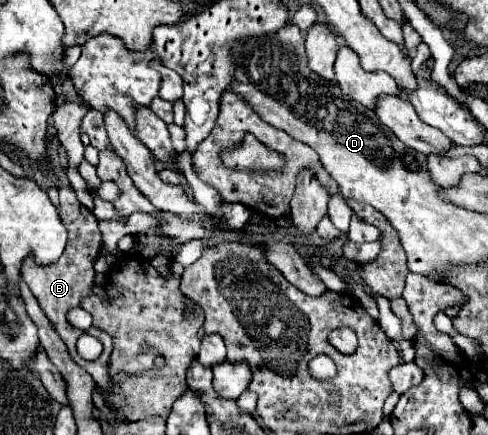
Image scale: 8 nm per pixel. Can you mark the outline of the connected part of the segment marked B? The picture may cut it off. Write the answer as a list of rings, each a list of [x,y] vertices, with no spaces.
[[[60,187],[60,219],[62,223],[68,227],[68,245],[62,253],[62,257],[54,263],[54,265],[38,265],[34,261],[34,257],[26,257],[26,261],[22,261],[22,277],[24,281],[28,283],[30,291],[34,293],[34,297],[38,299],[40,307],[44,309],[44,313],[50,317],[50,321],[54,323],[56,331],[60,333],[62,341],[66,343],[68,351],[70,351],[70,357],[82,367],[86,369],[92,379],[96,381],[96,385],[102,389],[102,397],[106,401],[106,385],[110,385],[110,375],[108,375],[108,361],[110,361],[110,353],[112,353],[112,339],[102,333],[100,329],[88,329],[86,333],[94,335],[96,339],[102,341],[104,345],[104,351],[102,355],[96,359],[96,361],[84,361],[78,353],[76,353],[76,339],[82,335],[82,329],[76,329],[74,325],[68,323],[68,311],[80,307],[82,303],[82,297],[94,293],[94,281],[96,281],[96,271],[94,271],[94,261],[100,257],[100,251],[102,251],[102,235],[100,235],[100,229],[98,229],[98,219],[94,217],[94,213],[84,207],[78,197],[76,197],[76,191],[72,187]]]

